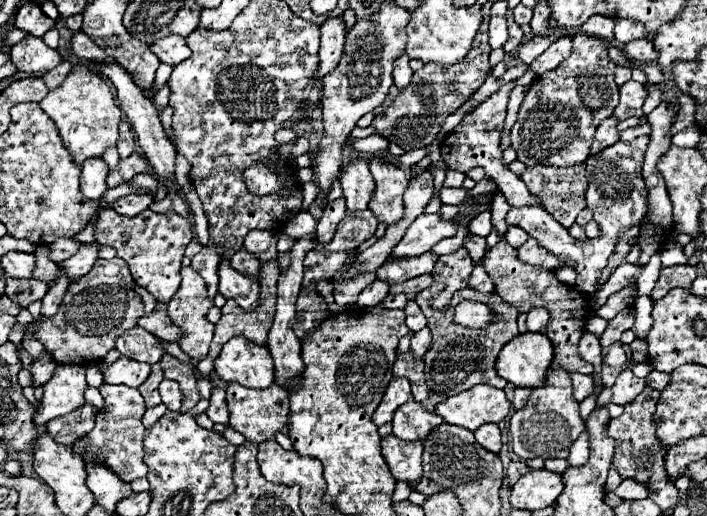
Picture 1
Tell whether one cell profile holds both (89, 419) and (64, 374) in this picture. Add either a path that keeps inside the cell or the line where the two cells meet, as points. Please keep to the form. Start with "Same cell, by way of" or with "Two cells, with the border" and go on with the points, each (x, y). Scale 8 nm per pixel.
Two cells, with the border (45, 431), (46, 424), (49, 421), (55, 420), (55, 417), (62, 417), (67, 415), (67, 413), (72, 413), (86, 402)

